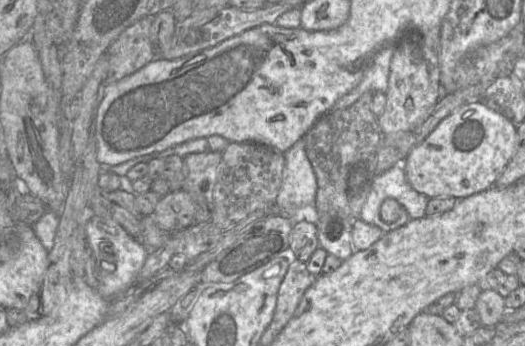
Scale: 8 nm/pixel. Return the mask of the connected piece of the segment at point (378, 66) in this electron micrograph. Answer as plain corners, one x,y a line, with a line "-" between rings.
397,43
386,45
375,55
361,82
348,94
341,97
329,111
347,109
353,105
365,92
386,93
390,63

